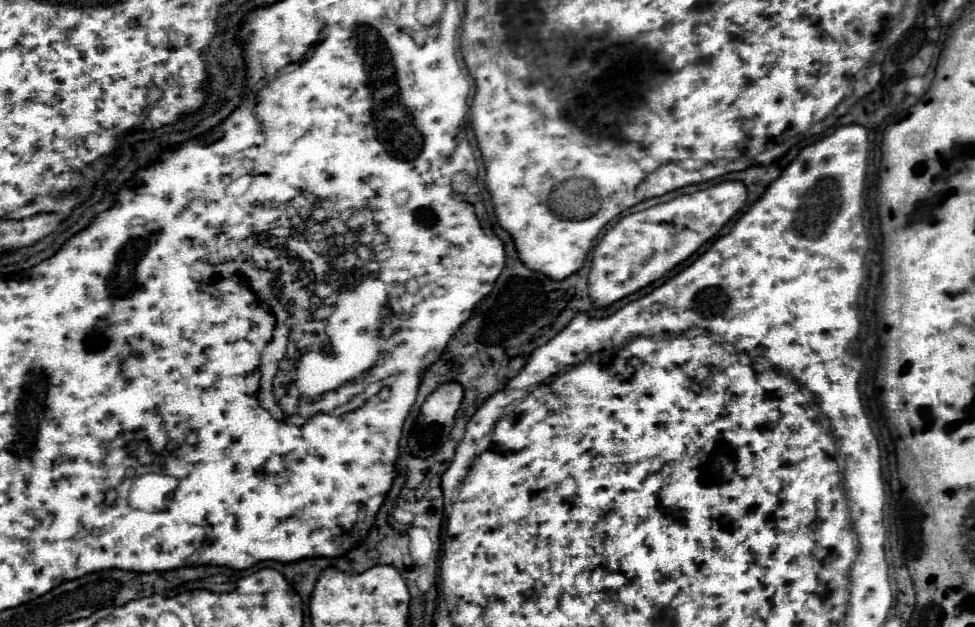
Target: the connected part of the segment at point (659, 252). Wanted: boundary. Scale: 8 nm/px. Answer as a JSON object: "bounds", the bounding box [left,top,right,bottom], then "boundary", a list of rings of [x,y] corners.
{"bounds":[589,181,747,307],"boundary":[[[723,181],[693,195],[681,195],[639,213],[625,215],[593,249],[589,271],[589,295],[595,307],[607,307],[621,297],[657,281],[675,265],[693,255],[705,241],[745,205],[747,191],[741,181]]]}

